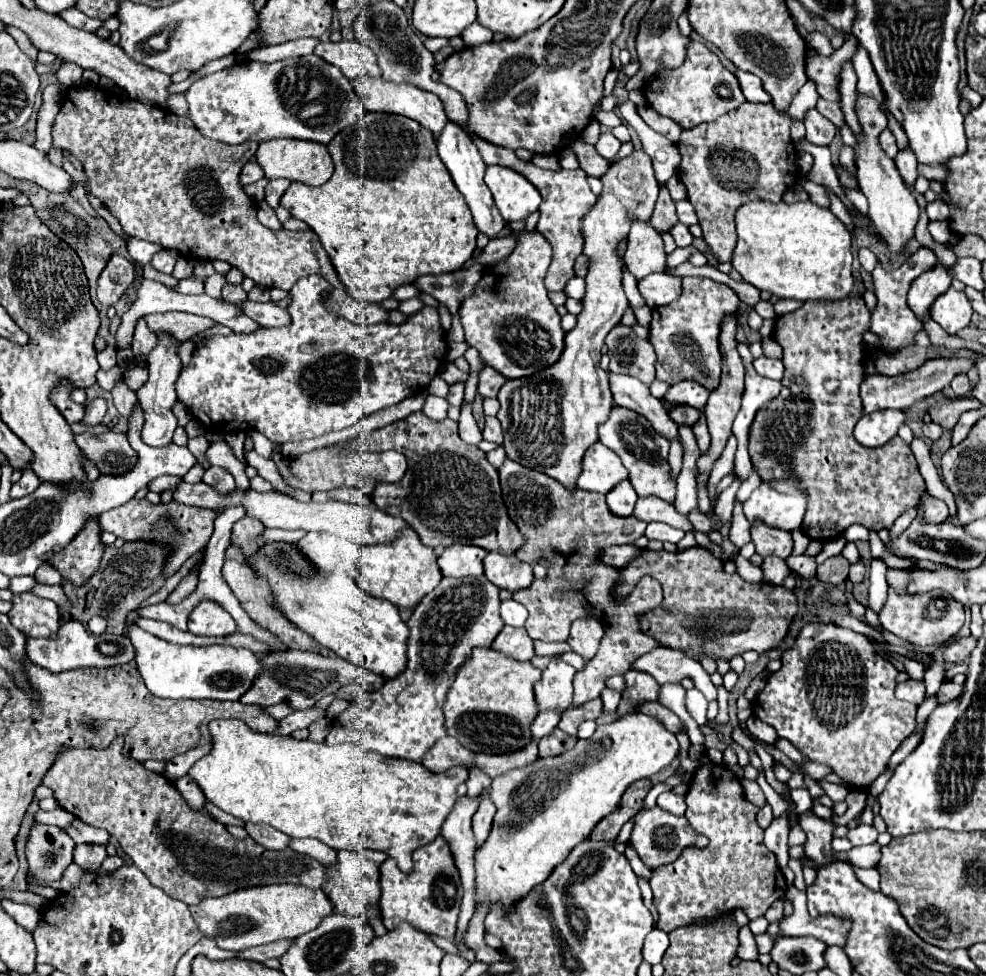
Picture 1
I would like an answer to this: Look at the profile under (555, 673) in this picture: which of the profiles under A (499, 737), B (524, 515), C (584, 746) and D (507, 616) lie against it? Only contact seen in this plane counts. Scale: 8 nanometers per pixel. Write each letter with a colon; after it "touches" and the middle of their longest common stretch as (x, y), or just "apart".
A: touches (534, 691)
B: touches (573, 689)
C: apart
D: apart

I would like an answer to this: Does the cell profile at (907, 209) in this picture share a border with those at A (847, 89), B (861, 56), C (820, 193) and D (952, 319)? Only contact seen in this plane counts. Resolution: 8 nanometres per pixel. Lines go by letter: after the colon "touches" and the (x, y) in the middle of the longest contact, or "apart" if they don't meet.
A: touches (857, 116)
B: touches (869, 96)
C: apart
D: apart

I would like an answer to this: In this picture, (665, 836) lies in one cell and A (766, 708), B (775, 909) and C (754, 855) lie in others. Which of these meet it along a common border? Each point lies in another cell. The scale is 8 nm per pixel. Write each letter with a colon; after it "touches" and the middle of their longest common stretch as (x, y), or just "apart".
A: apart
B: apart
C: touches (690, 846)

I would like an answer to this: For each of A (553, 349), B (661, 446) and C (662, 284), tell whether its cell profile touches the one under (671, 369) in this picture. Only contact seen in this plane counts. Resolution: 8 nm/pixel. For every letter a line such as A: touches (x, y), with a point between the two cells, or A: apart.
A: apart
B: apart
C: touches (674, 300)

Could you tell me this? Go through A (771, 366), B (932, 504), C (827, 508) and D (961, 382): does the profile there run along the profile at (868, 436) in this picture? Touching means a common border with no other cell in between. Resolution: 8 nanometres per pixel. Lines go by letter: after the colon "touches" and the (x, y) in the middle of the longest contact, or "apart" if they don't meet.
A: apart
B: apart
C: touches (862, 444)
D: apart

